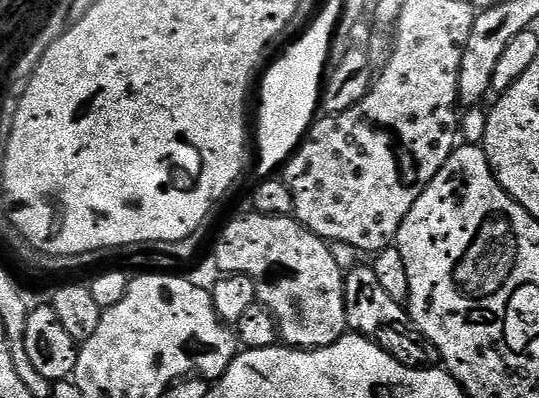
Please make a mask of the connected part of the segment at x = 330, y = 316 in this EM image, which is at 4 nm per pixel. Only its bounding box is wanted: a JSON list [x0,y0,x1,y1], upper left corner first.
[213,213,349,351]

